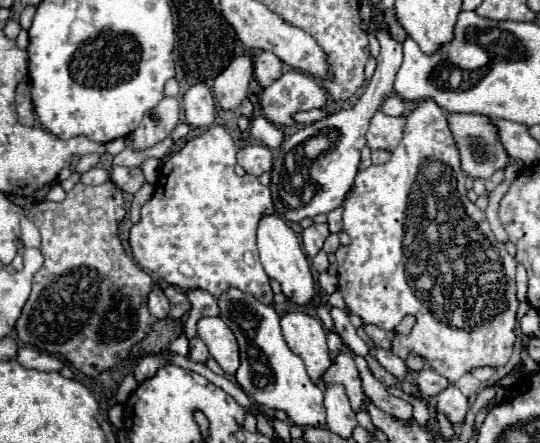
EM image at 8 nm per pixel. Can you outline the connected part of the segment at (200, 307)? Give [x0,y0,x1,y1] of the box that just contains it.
[185,288,219,340]

